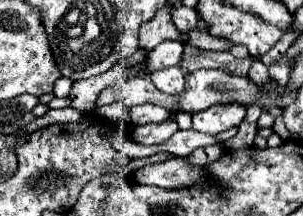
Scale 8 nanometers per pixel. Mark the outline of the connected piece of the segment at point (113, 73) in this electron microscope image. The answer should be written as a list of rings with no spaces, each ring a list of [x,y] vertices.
[[[117,63],[109,69],[107,73],[101,73],[99,77],[85,79],[85,81],[75,81],[73,87],[71,87],[71,95],[69,95],[69,101],[71,101],[69,107],[77,109],[77,111],[81,111],[81,113],[95,109],[95,101],[97,101],[99,93],[101,93],[107,85],[115,83],[115,81],[122,76],[123,71],[124,68]]]

